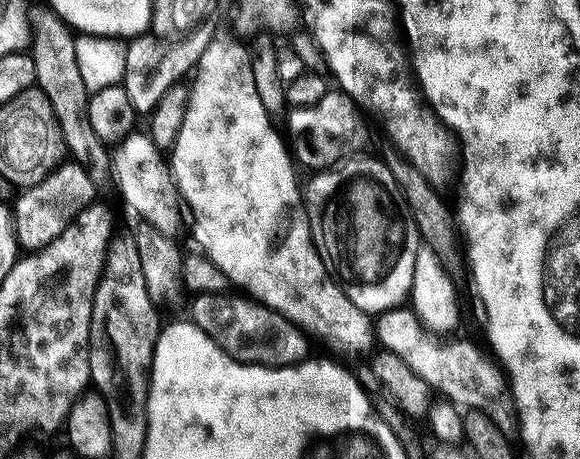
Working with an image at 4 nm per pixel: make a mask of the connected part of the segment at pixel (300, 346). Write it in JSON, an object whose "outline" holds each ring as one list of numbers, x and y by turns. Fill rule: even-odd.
{"outline":[[200,293,195,296,192,303,191,322,198,325,218,346,224,350,232,359,239,363,256,363,259,367,294,367,297,363,303,363,309,358,308,351,309,338,305,332,301,331,296,324,288,320,284,315,279,315,276,311,262,303,253,301,248,297,235,299,232,295,216,295,217,293]]}

